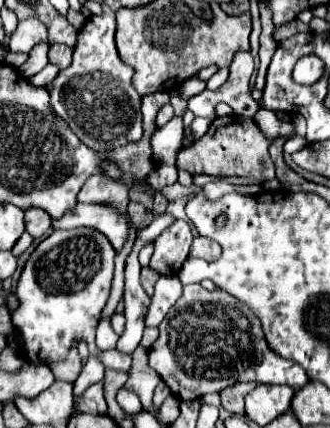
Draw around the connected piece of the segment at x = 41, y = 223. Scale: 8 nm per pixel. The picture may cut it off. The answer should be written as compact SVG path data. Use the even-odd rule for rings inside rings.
M27 208L25 210L25 228L33 238L41 238L51 230L51 216L45 214L41 208Z

